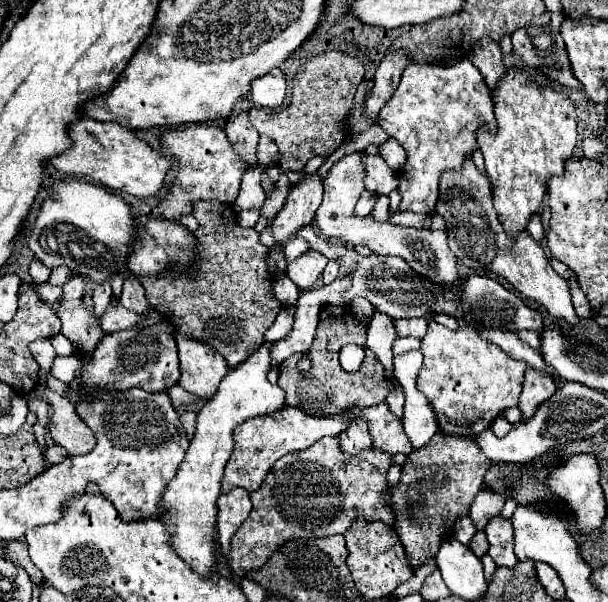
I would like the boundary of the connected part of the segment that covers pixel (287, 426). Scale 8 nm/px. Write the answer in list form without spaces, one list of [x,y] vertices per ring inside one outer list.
[[[283,406],[279,412],[273,412],[267,416],[257,416],[257,418],[245,420],[233,432],[235,448],[225,466],[225,474],[221,480],[221,494],[227,494],[237,486],[247,488],[249,492],[255,492],[263,484],[267,472],[273,468],[273,464],[281,456],[285,456],[287,452],[309,448],[323,436],[337,436],[339,432],[343,432],[343,428],[347,428],[347,424],[349,424],[349,420],[345,416],[315,418],[315,416],[303,414],[299,408],[291,408],[291,406]]]

